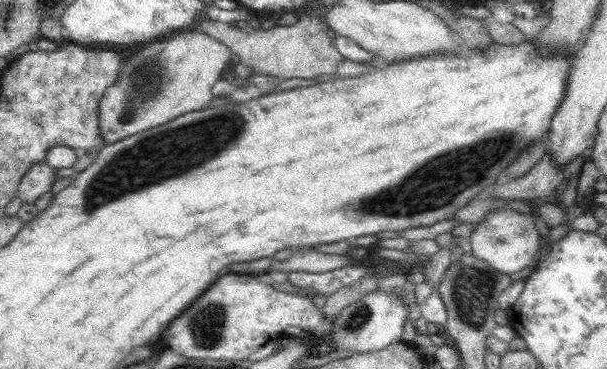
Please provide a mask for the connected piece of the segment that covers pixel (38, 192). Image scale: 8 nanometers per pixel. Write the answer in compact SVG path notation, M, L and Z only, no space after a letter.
M46 163L35 164L21 178L17 197L21 202L35 204L39 197L52 189L55 180L53 167Z

